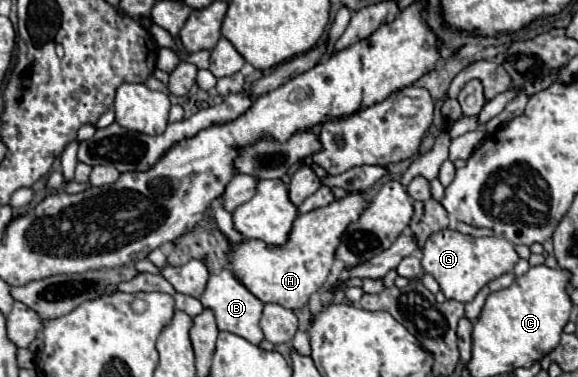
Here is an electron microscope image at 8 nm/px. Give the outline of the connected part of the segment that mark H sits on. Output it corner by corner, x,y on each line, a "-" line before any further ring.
351,191
345,197
335,199
331,205
299,215
293,223
289,241
281,247
267,245
257,239
243,241
237,249
229,251
229,261
233,263
235,277
263,303
277,303
293,311
301,309
309,297
327,281
343,231
347,225
359,219
365,207
365,195
361,191

